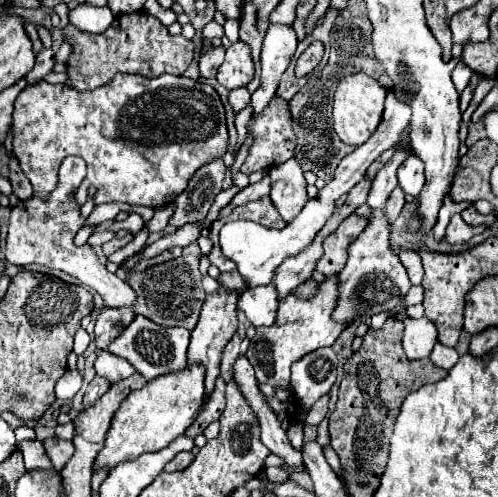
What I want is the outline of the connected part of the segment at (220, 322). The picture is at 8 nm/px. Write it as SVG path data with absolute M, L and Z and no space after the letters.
M221 288L215 294L209 294L203 304L199 322L197 322L195 330L191 332L191 344L189 344L189 352L187 352L189 364L187 366L191 368L193 364L201 364L205 368L205 400L209 398L209 392L213 392L215 380L219 378L219 364L223 358L223 350L237 330L237 298L239 298L239 292L225 290L225 288Z

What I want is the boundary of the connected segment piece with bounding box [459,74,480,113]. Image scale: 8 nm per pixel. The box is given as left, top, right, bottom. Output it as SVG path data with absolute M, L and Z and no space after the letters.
M474 74L472 77L472 81L460 95L460 106L459 107L460 107L461 113L464 113L466 111L466 109L468 108L472 100L473 93L476 88L477 79L479 80L480 76L477 74Z

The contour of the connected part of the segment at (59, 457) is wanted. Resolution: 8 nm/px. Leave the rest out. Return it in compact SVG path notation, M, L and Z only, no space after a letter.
M57 436L47 438L43 444L45 444L45 450L47 450L47 454L49 454L55 470L61 470L67 464L67 460L73 456L73 450L75 450L73 442L59 440Z

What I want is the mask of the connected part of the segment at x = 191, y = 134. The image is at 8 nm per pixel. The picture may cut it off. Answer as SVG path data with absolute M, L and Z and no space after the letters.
M117 74L109 84L89 90L89 92L79 92L73 90L65 84L49 84L49 82L37 82L37 84L29 84L15 100L15 112L13 112L13 152L19 158L23 172L27 174L35 196L41 196L41 200L45 200L45 196L51 196L53 188L57 186L57 170L63 162L63 158L67 156L81 156L87 162L87 176L80 186L74 192L74 199L79 206L83 206L89 198L95 204L103 204L103 202L127 202L129 206L149 206L149 208L161 208L167 202L169 196L179 196L185 188L189 178L193 176L193 172L197 172L197 168L205 166L211 160L223 158L225 152L229 148L229 134L227 134L227 120L225 120L225 108L223 102L219 98L219 94L215 92L215 88L211 84L199 82L199 80L191 80L185 76L171 76L171 74L163 74L159 78L145 78L139 74Z

